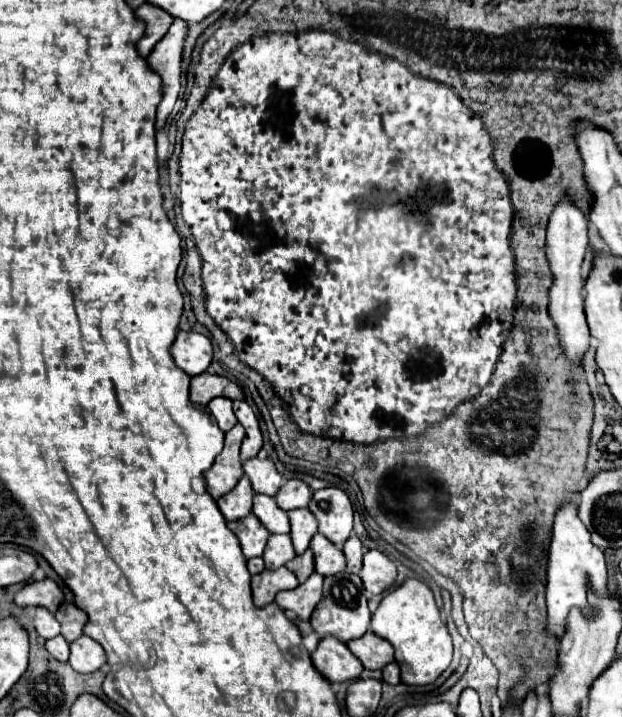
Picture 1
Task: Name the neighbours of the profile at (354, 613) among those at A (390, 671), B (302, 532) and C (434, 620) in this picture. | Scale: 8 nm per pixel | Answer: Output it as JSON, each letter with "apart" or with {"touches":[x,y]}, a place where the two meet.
{"A":"apart","B":"apart","C":{"touches":[370,621]}}

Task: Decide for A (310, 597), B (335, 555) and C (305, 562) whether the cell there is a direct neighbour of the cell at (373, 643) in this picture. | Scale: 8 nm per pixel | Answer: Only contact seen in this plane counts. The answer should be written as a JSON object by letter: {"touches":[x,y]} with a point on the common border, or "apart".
{"A":"apart","B":"apart","C":"apart"}

